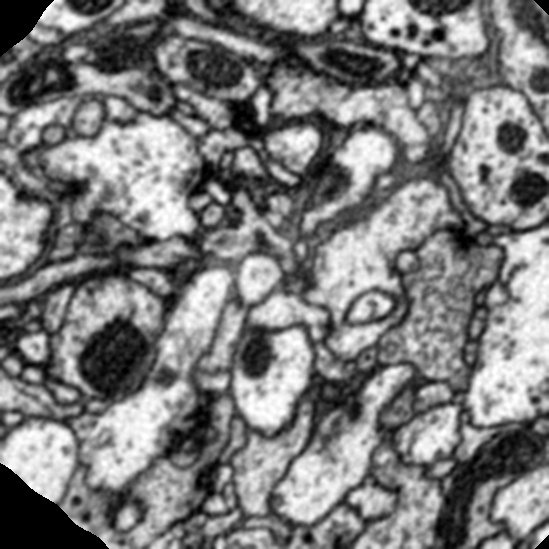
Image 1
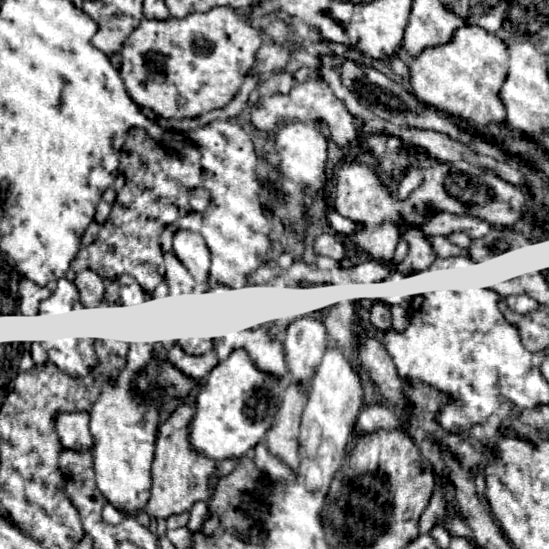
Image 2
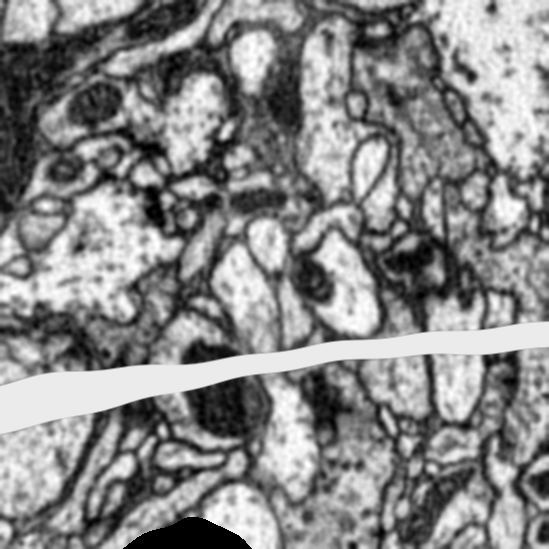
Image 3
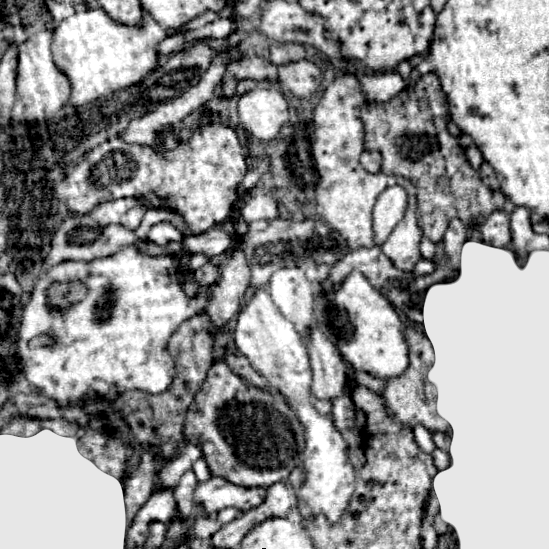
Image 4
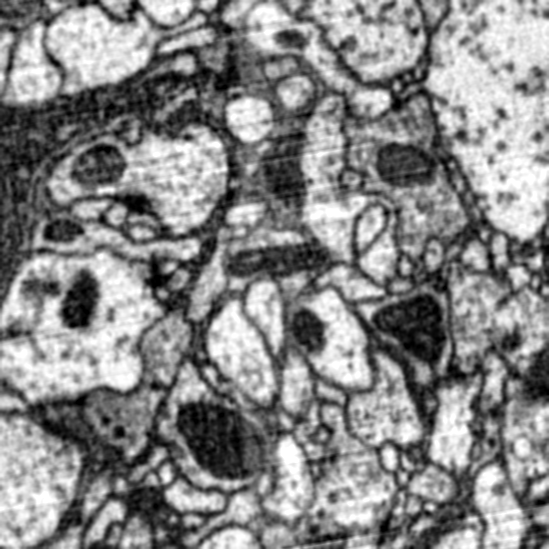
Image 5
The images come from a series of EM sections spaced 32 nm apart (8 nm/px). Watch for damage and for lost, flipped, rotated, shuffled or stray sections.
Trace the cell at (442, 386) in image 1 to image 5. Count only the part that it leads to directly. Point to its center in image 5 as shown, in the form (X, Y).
(476, 257)

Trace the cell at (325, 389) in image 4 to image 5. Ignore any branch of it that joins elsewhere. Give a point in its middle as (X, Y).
(298, 384)

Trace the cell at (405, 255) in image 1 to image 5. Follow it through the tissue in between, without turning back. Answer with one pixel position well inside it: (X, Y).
(352, 179)

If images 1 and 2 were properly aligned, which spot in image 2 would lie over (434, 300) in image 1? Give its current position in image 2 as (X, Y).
(151, 209)

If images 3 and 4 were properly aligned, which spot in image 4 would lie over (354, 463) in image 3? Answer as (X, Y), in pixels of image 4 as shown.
(390, 482)

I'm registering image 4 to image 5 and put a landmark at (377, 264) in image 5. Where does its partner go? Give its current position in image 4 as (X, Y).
(400, 246)

